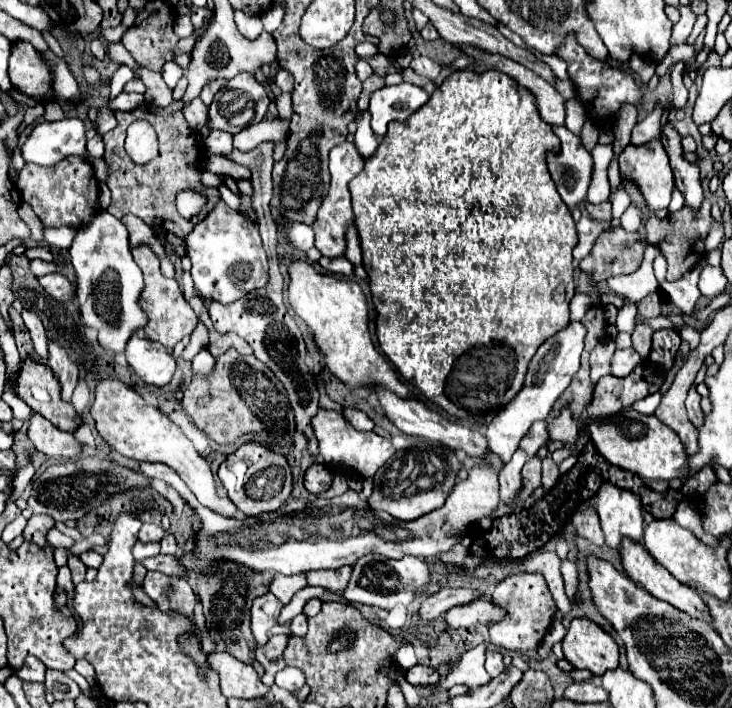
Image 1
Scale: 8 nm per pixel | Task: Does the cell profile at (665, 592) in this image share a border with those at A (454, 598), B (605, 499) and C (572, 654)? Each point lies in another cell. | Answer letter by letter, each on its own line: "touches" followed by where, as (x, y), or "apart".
A: apart
B: touches (630, 540)
C: apart

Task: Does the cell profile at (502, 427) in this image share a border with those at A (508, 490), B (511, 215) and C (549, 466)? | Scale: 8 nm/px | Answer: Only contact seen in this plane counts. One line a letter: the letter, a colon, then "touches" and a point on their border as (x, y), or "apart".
A: touches (512, 455)
B: touches (527, 370)
C: apart

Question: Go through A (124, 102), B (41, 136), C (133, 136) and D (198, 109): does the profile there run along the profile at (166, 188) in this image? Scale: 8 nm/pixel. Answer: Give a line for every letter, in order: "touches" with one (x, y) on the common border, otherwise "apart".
A: touches (130, 110)
B: touches (106, 168)
C: touches (150, 159)
D: touches (186, 120)

